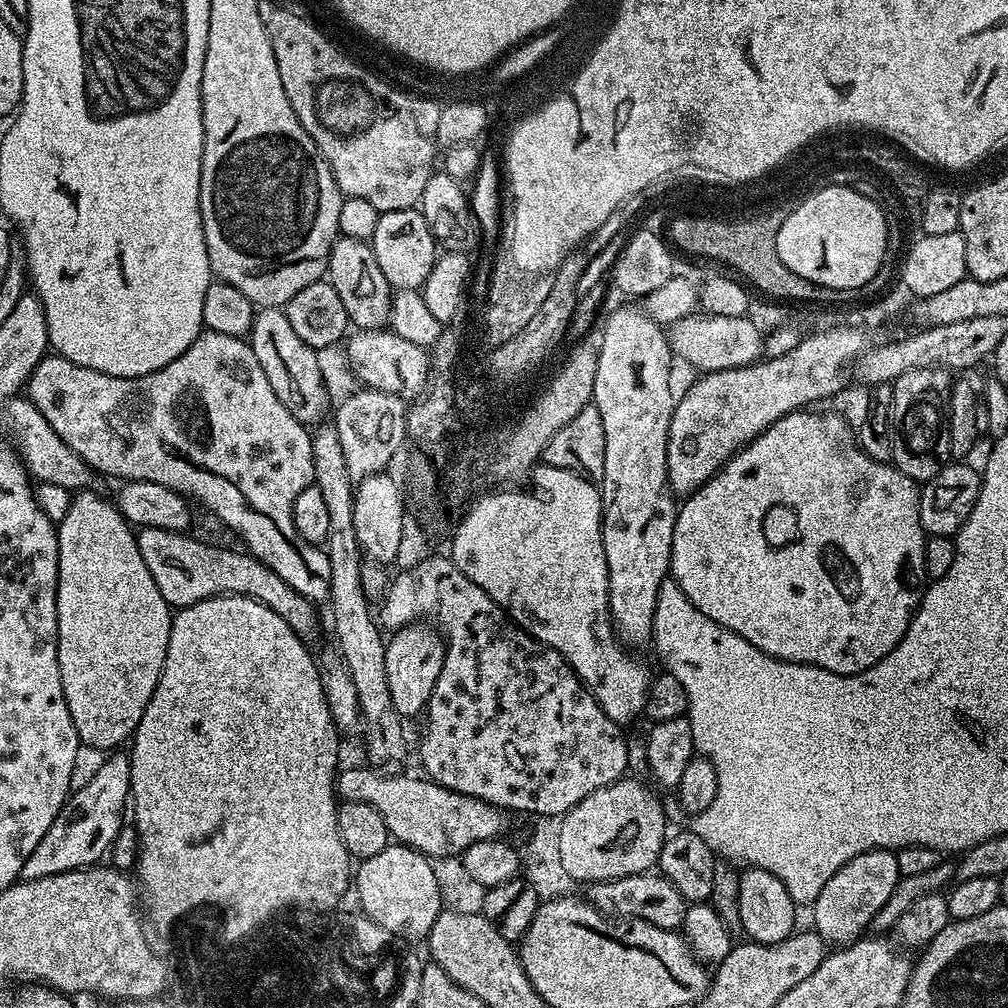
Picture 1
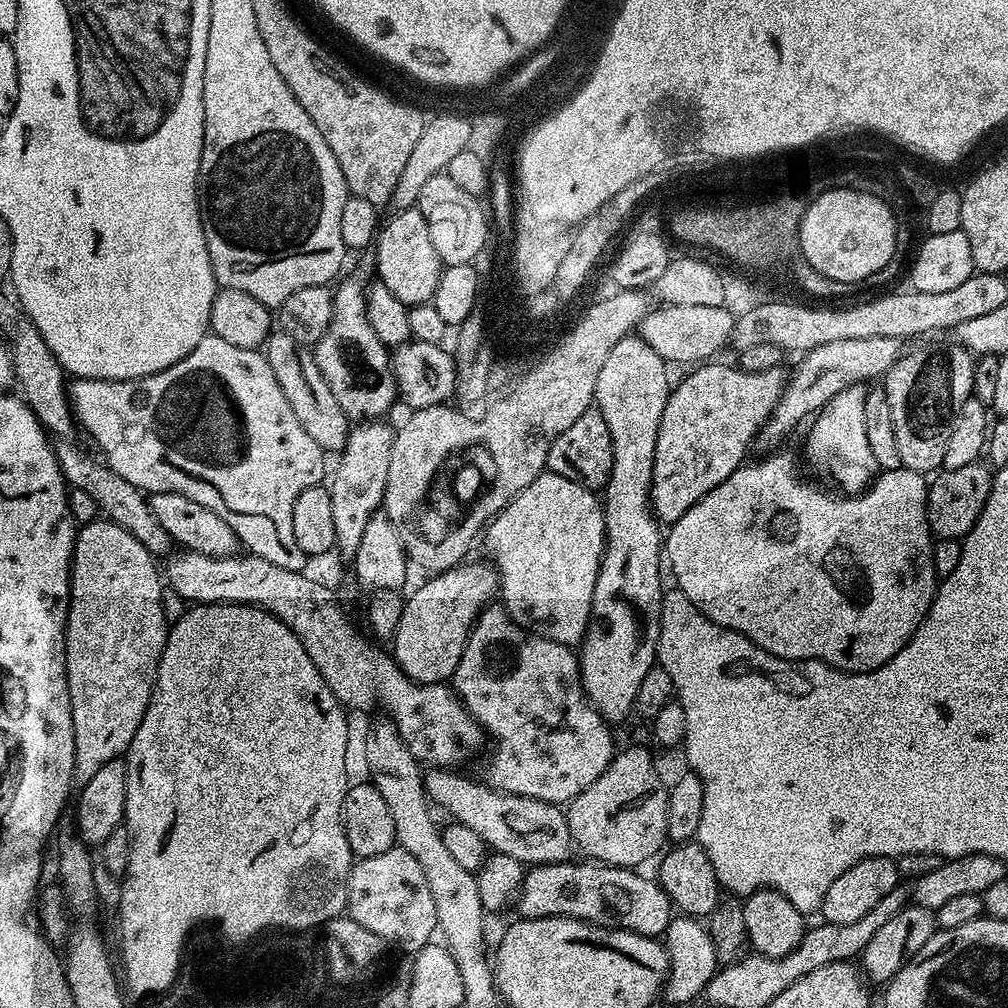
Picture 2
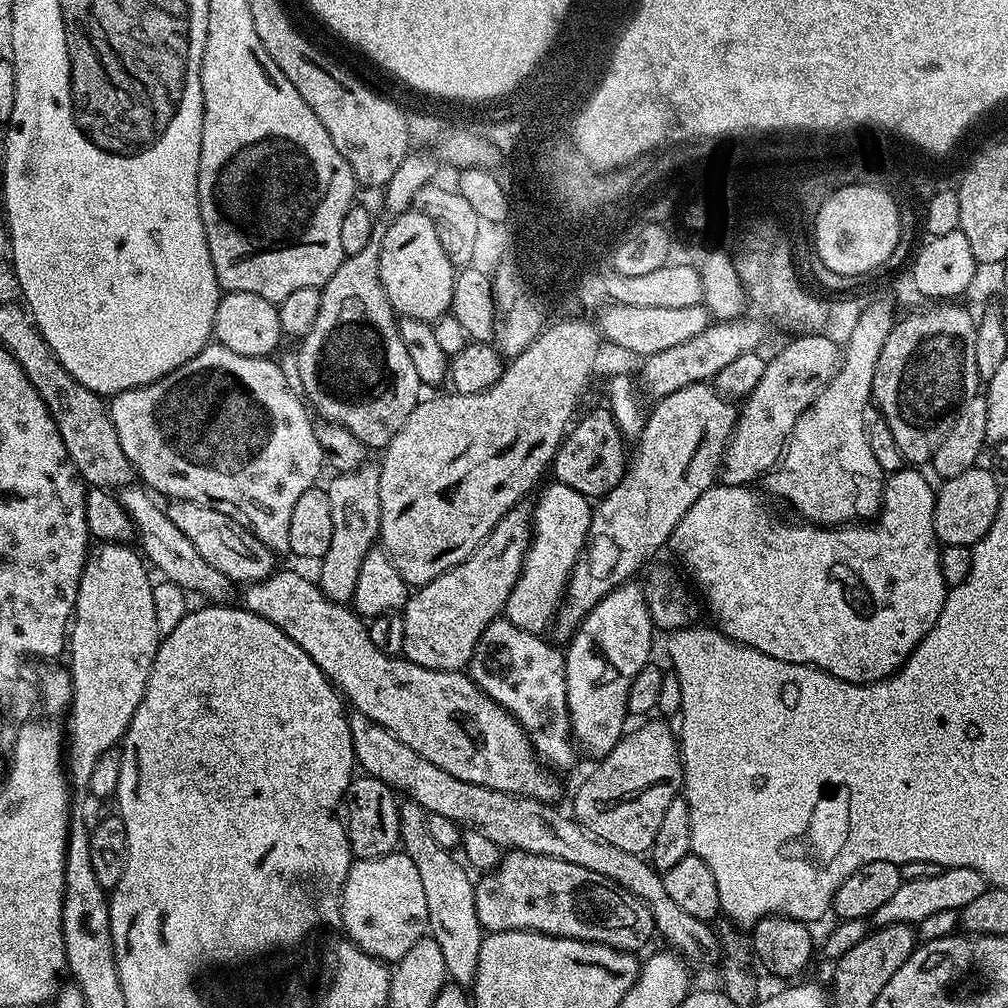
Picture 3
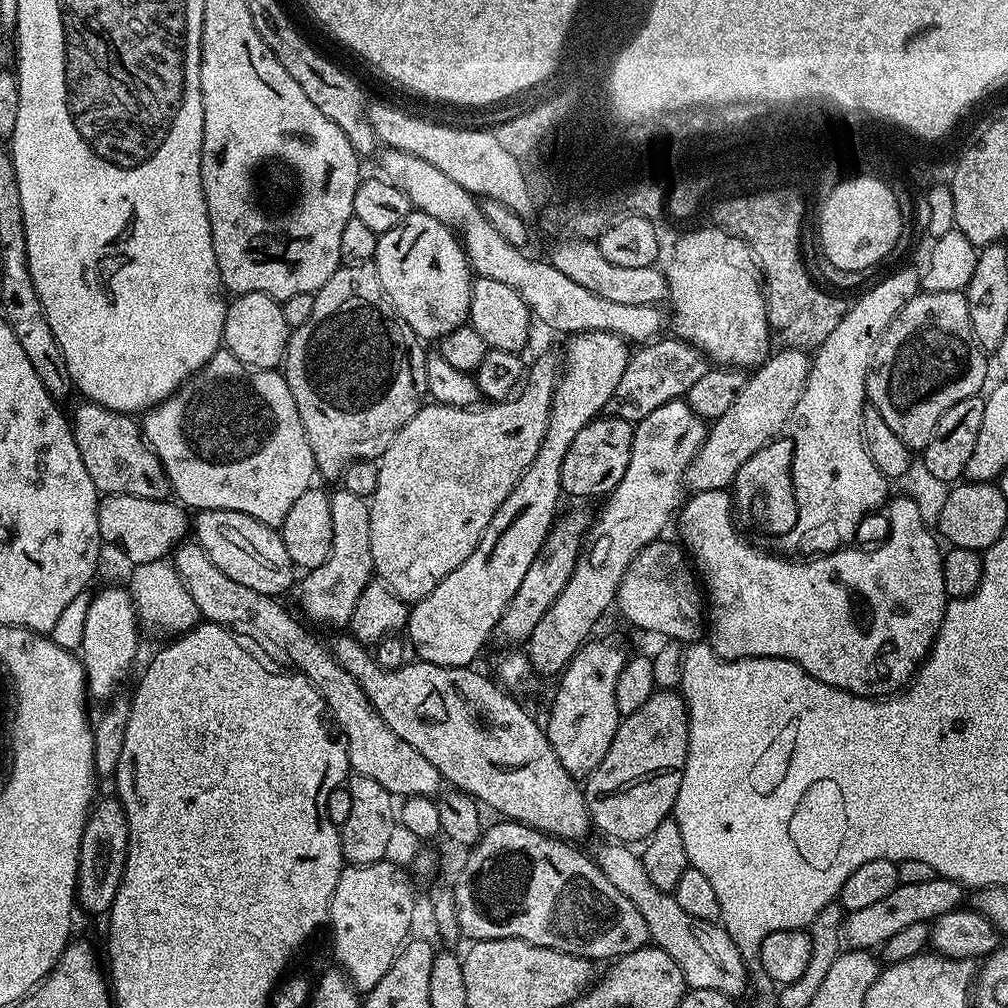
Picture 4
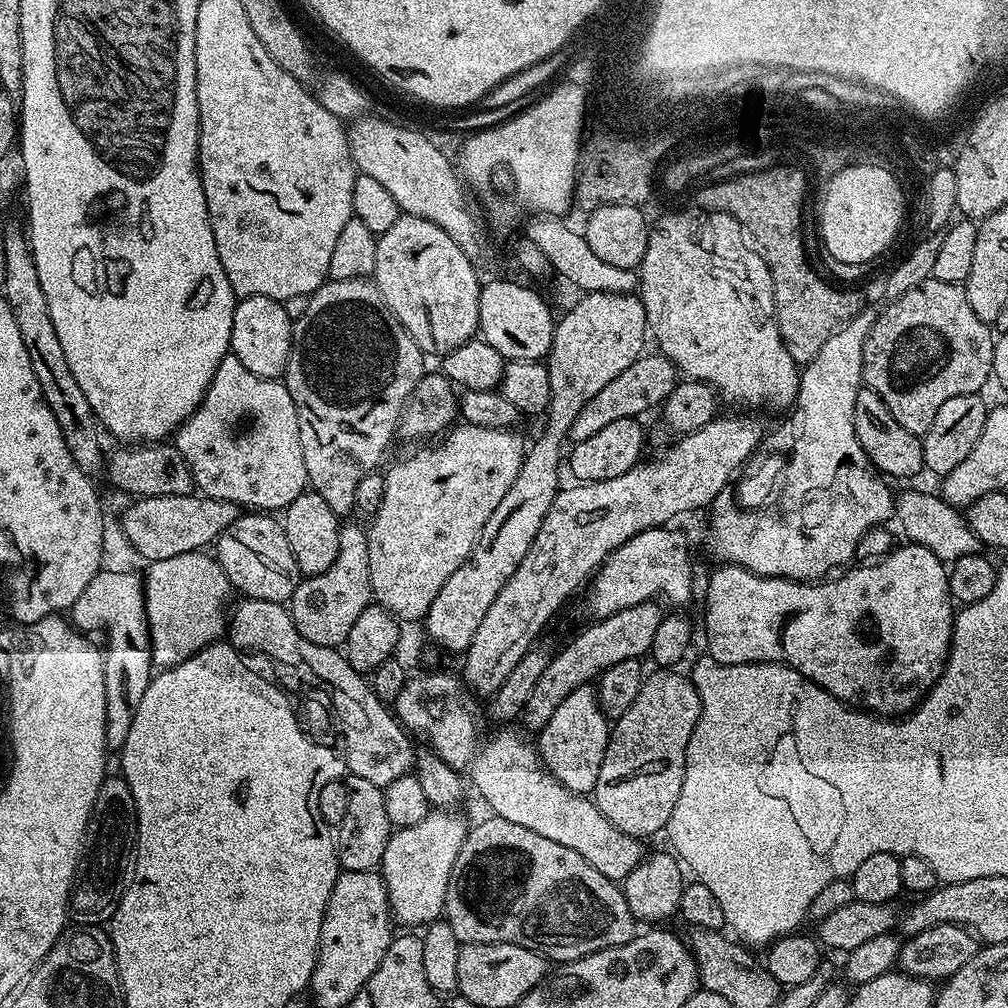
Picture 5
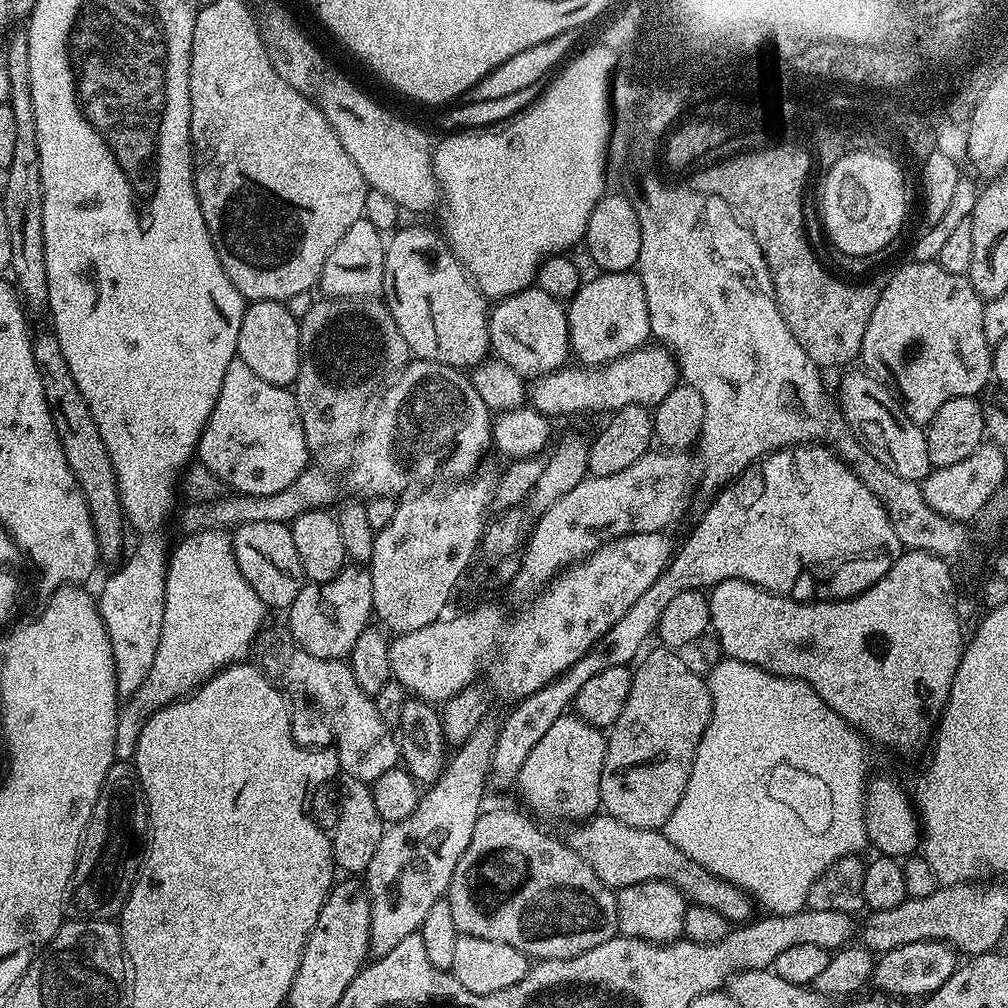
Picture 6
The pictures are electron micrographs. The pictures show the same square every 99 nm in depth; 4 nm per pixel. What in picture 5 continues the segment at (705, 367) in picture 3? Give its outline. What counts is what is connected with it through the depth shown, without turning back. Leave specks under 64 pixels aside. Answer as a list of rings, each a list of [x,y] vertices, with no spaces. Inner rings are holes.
[[[658,352],[647,353],[634,361],[630,366],[618,374],[603,390],[598,390],[590,402],[582,408],[581,414],[574,420],[574,426],[569,432],[569,439],[576,443],[585,441],[593,434],[598,434],[603,427],[617,421],[618,418],[639,417],[646,410],[659,407],[669,396],[673,386],[678,382],[676,367],[665,356]]]

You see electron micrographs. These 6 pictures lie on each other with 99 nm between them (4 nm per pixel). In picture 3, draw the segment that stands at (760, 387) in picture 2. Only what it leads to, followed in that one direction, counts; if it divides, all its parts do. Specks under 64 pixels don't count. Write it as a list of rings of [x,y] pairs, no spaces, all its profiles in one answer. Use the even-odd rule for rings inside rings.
[[[708,382],[686,386],[685,389],[675,390],[675,392],[668,397],[657,399],[652,405],[644,421],[642,434],[635,441],[636,453],[634,451],[631,453],[630,463],[627,465],[624,477],[618,482],[618,486],[614,486],[614,490],[610,490],[605,496],[599,497],[598,503],[592,509],[592,521],[590,522],[590,530],[588,531],[588,542],[584,545],[584,551],[580,553],[578,562],[574,566],[574,570],[568,579],[568,588],[564,592],[563,600],[560,601],[560,611],[556,613],[554,633],[556,632],[557,638],[555,637],[555,639],[557,641],[561,640],[560,642],[567,642],[571,640],[572,633],[579,628],[580,623],[586,618],[586,614],[590,610],[594,610],[594,606],[598,606],[598,602],[602,602],[602,598],[606,598],[618,586],[629,583],[629,581],[635,577],[632,575],[634,575],[663,544],[665,547],[665,545],[671,541],[674,530],[678,526],[678,522],[682,522],[686,510],[690,510],[690,506],[694,506],[694,502],[698,502],[698,498],[702,498],[702,494],[707,488],[711,488],[717,483],[720,463],[724,460],[724,450],[728,447],[728,441],[732,438],[733,430],[736,429],[736,417],[738,415],[737,405],[725,400],[724,397],[716,391],[715,387]]]

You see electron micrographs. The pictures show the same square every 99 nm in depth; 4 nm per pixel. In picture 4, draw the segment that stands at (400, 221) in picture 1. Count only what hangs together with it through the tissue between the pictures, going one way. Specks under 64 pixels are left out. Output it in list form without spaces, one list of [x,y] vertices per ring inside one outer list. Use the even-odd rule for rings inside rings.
[[[413,210],[394,230],[379,233],[374,263],[392,309],[421,341],[438,342],[450,330],[469,323],[474,273],[457,233],[438,222],[438,218]]]

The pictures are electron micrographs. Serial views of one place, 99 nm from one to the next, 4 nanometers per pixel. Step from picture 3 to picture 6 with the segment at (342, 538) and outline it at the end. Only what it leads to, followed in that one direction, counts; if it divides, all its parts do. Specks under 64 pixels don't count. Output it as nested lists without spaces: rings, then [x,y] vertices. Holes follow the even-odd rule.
[[[346,566],[330,582],[305,583],[298,598],[294,598],[292,605],[286,609],[286,616],[288,616],[288,621],[286,621],[288,631],[292,633],[298,647],[306,650],[306,654],[314,654],[314,658],[344,660],[351,653],[354,642],[358,642],[365,628],[369,627],[374,616],[371,571],[364,566]]]

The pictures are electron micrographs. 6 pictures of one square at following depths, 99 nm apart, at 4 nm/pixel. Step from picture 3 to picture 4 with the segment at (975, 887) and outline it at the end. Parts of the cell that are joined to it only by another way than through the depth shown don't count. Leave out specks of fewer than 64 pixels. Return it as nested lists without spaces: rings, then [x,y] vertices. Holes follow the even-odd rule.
[[[937,878],[934,882],[917,882],[915,886],[901,884],[886,898],[873,902],[863,910],[847,913],[842,925],[842,936],[849,949],[876,950],[883,946],[894,934],[899,934],[906,926],[914,922],[929,923],[942,914],[961,907],[965,903],[964,885],[956,880]]]

